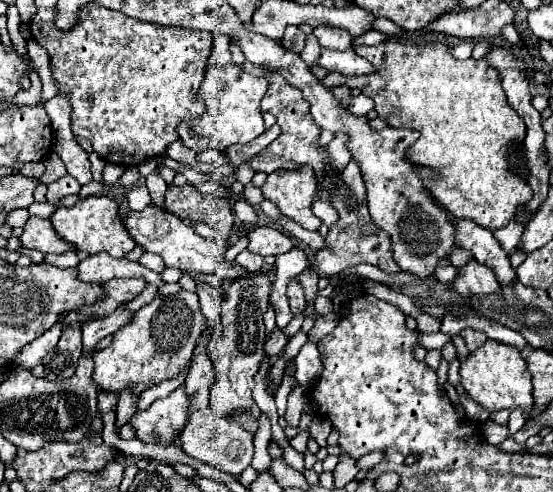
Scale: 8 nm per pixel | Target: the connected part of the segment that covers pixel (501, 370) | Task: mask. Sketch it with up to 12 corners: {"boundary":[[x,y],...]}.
{"boundary":[[487,339],[461,385],[489,413],[533,409],[531,373],[513,345]]}

